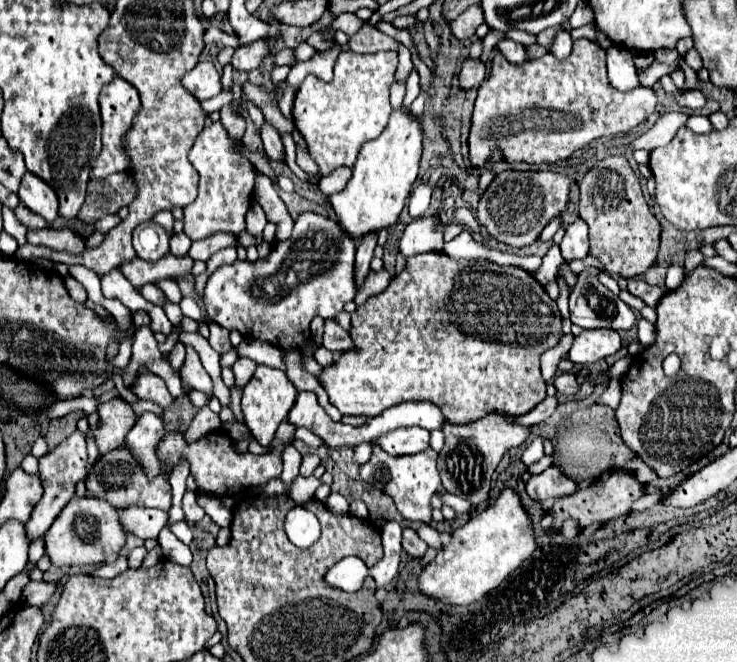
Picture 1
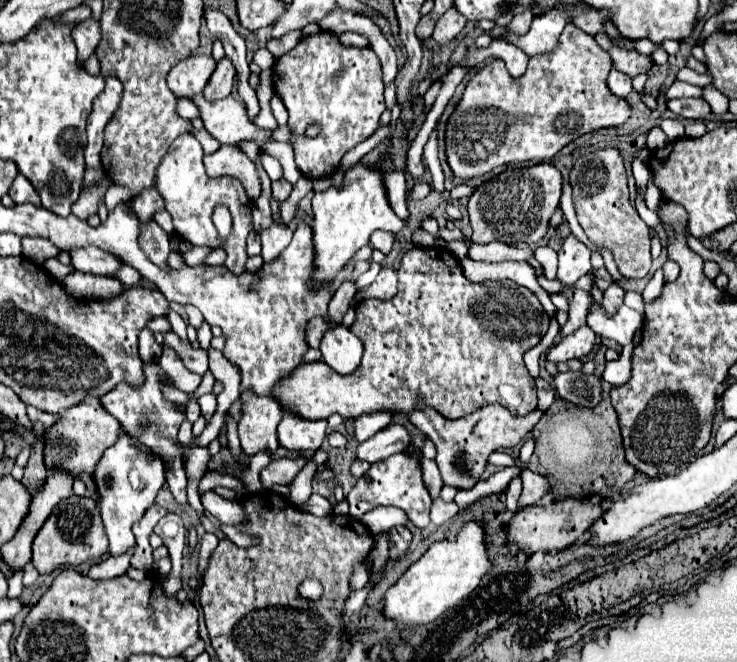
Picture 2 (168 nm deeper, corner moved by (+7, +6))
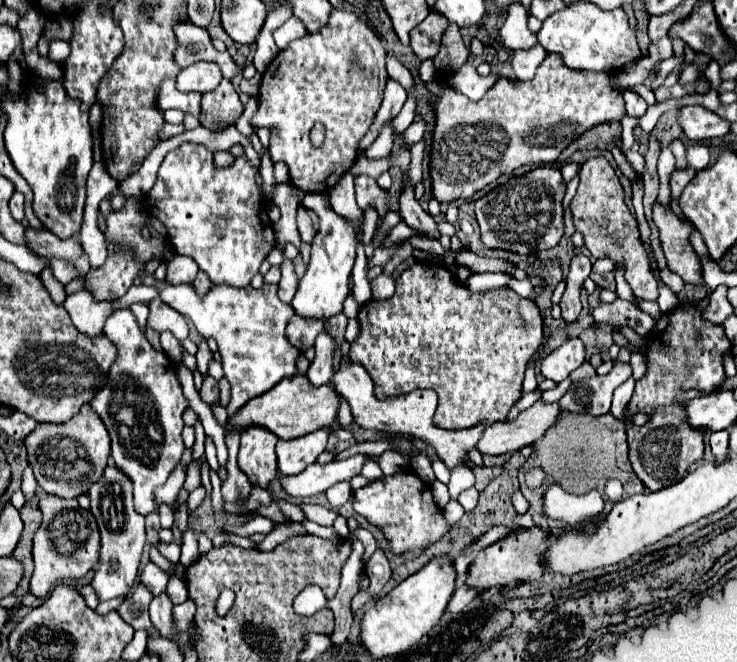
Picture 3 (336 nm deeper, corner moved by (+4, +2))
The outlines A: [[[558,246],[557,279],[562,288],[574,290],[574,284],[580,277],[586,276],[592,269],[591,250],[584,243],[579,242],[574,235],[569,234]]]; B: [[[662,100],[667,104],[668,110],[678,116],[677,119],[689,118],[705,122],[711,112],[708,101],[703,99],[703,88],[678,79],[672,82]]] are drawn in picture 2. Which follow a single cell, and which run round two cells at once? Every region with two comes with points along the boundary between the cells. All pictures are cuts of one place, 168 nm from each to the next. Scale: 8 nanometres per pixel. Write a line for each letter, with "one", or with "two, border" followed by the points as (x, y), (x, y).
A: one
B: two, border (702, 97), (676, 97), (671, 98), (666, 103)

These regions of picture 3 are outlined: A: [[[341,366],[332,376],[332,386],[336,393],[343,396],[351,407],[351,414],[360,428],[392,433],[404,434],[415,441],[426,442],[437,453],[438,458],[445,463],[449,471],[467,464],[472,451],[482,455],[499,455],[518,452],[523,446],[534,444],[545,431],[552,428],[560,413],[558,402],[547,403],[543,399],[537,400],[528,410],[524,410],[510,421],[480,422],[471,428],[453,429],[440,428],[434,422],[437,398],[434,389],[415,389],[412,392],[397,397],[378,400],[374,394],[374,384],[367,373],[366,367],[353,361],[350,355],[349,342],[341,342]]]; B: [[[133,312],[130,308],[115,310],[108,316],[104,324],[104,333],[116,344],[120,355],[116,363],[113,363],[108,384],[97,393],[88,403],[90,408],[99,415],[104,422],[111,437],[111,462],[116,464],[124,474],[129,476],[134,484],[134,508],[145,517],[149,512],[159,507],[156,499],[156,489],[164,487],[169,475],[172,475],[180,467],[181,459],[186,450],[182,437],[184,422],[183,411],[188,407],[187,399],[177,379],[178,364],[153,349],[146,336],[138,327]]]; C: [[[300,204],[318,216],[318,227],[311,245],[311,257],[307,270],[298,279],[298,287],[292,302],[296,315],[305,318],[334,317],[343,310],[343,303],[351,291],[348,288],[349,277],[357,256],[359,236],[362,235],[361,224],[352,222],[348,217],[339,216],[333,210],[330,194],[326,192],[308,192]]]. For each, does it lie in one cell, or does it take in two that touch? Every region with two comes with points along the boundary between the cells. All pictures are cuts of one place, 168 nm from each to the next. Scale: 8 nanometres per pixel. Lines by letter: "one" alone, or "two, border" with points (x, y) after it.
A: one
B: one
C: one

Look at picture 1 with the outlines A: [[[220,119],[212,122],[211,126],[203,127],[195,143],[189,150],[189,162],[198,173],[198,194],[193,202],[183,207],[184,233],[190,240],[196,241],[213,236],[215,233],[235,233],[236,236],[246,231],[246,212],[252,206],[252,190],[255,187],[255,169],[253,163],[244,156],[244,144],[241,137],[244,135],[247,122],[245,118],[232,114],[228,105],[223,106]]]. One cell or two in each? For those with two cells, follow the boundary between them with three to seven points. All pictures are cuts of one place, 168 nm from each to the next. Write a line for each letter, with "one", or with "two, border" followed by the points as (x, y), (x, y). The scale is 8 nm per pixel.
A: two, border (220, 118), (227, 132), (233, 138), (240, 140)

